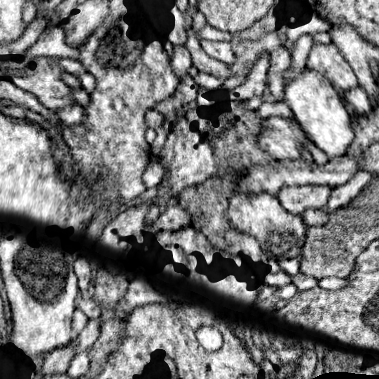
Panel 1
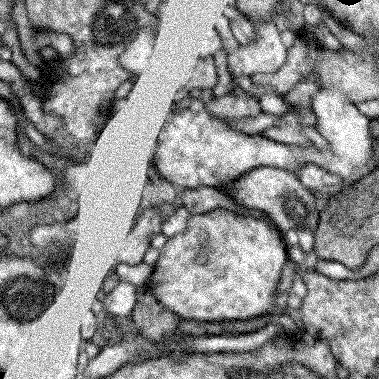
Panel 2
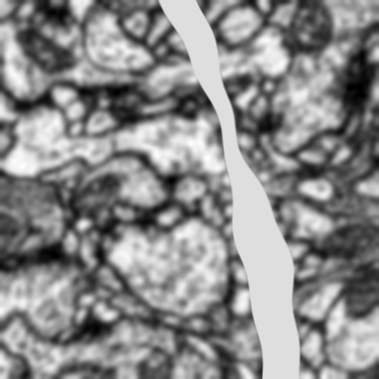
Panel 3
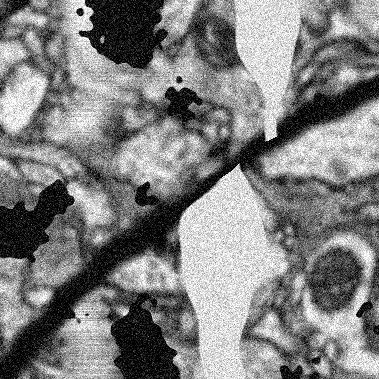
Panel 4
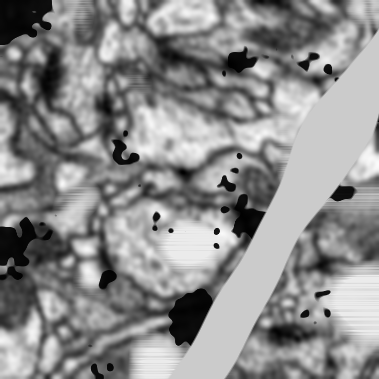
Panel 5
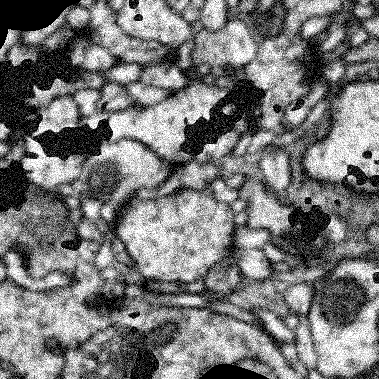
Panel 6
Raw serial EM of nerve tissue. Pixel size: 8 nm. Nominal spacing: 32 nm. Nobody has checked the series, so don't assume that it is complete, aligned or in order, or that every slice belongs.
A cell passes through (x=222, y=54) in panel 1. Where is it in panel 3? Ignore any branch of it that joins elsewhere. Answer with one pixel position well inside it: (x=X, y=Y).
(x=135, y=24)

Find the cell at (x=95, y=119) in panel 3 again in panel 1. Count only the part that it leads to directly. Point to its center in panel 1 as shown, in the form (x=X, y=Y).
(x=284, y=138)

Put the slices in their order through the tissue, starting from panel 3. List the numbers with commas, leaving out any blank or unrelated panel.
3, 5, 6, 2, 4, 1

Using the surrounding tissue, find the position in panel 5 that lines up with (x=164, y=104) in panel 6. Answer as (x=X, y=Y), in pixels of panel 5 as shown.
(x=193, y=108)

